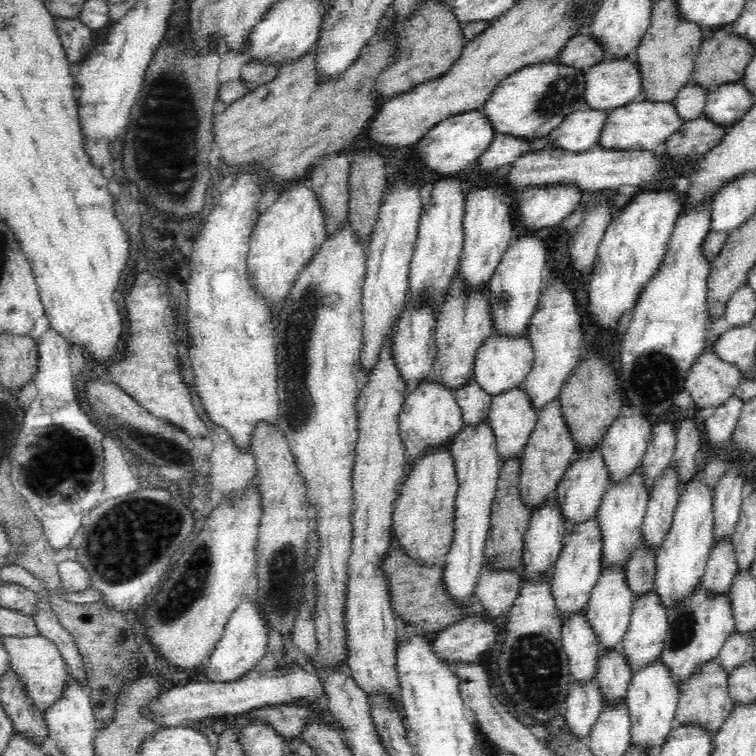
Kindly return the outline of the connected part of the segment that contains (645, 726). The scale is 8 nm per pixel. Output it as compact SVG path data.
M660 655L646 666L642 666L640 670L634 671L625 695L632 720L630 742L634 745L650 747L653 754L657 753L668 731L676 725L675 714L679 702L677 678L665 664L665 658Z

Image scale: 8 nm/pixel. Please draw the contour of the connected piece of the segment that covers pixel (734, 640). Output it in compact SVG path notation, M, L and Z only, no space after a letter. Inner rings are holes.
M734 629L726 638L719 657L727 672L740 666L744 660L750 660L755 652L755 630L738 631Z

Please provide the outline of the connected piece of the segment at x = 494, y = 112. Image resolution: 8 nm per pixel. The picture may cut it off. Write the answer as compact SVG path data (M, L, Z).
M560 61L530 63L521 66L499 82L482 107L493 122L496 133L512 133L522 137L550 134L567 114L587 106L584 99L585 69Z

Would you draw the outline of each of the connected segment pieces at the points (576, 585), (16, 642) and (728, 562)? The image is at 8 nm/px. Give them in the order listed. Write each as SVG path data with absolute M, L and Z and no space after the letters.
M597 513L578 521L568 530L563 539L563 547L552 568L551 584L558 609L562 611L562 618L566 613L584 609L590 598L594 583L602 568L602 529L598 523Z
M5 636L4 643L9 653L9 663L13 665L19 678L26 685L26 691L39 710L48 710L64 694L71 680L69 667L66 665L58 646L44 636L12 637Z
M723 534L712 545L700 582L706 590L728 591L737 570L736 551L732 546L731 535Z

